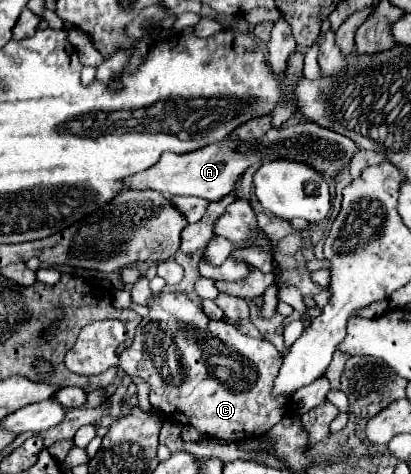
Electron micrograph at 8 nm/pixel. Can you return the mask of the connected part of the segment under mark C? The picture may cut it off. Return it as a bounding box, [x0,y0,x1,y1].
[119,291,287,442]

